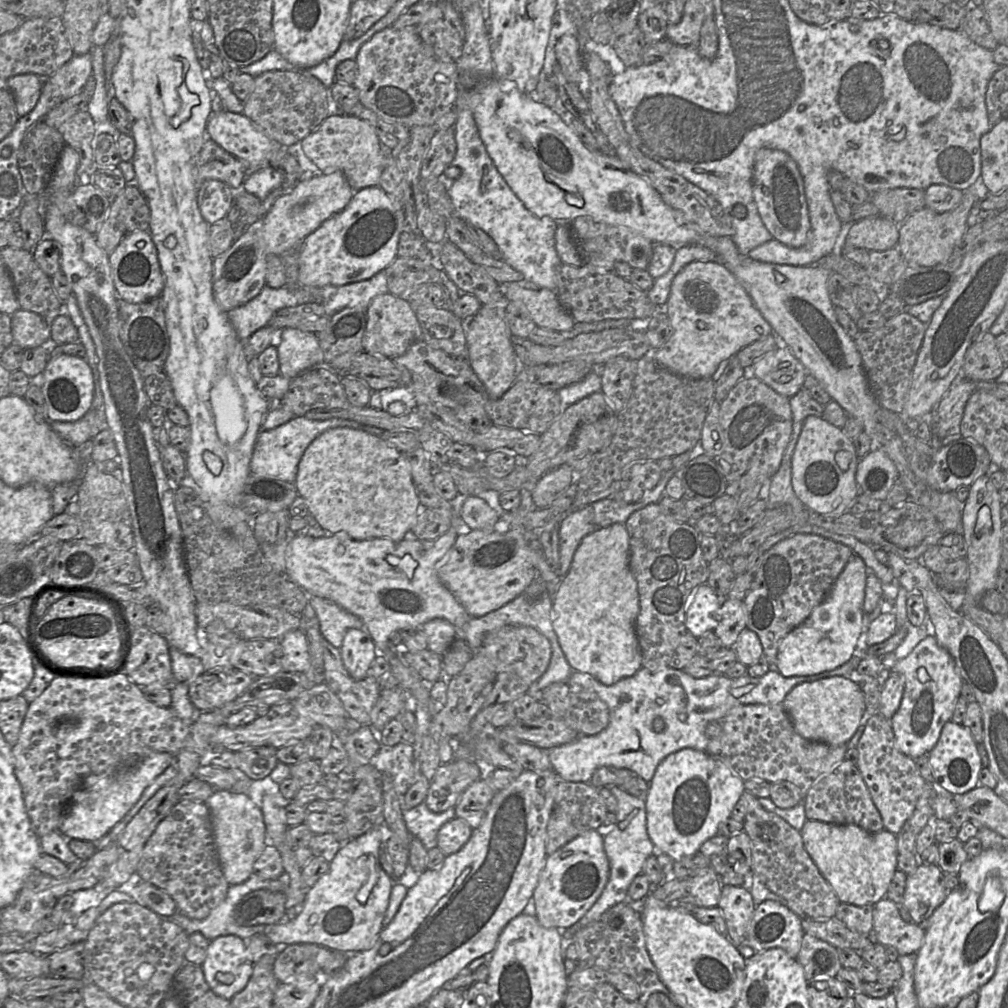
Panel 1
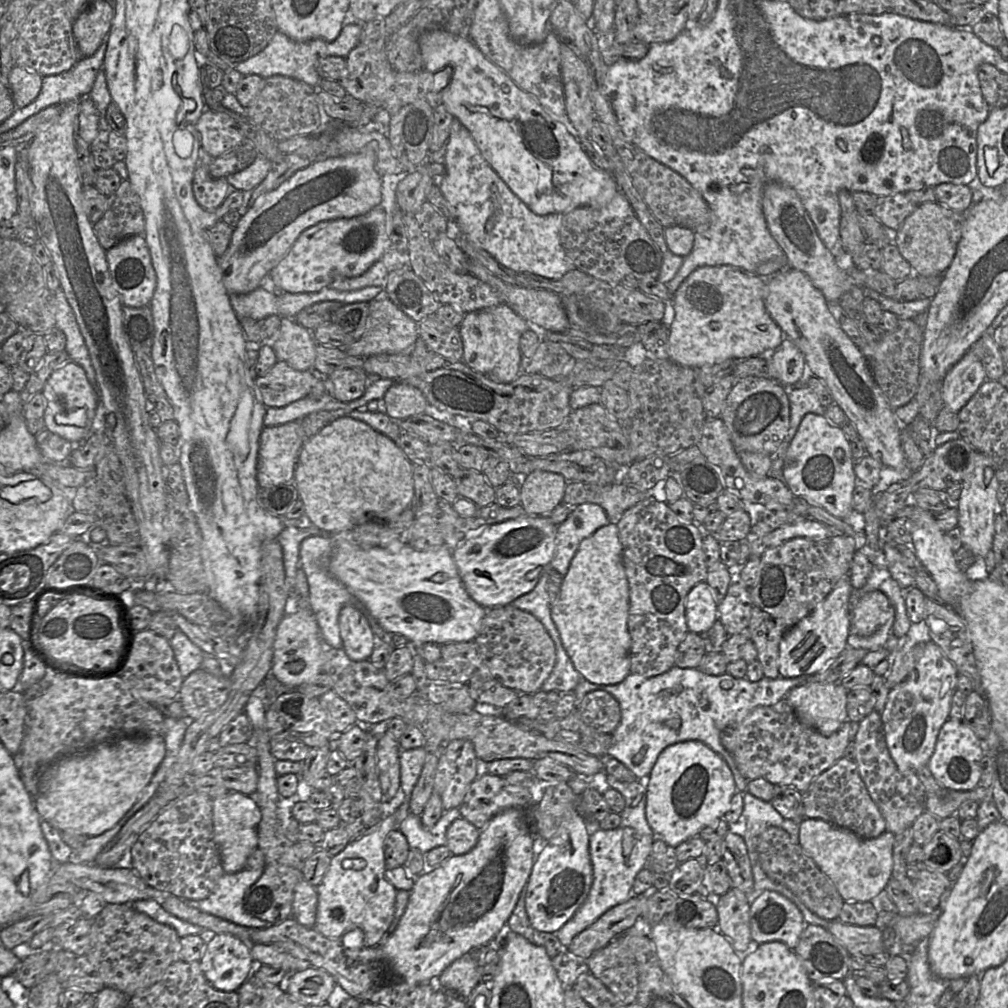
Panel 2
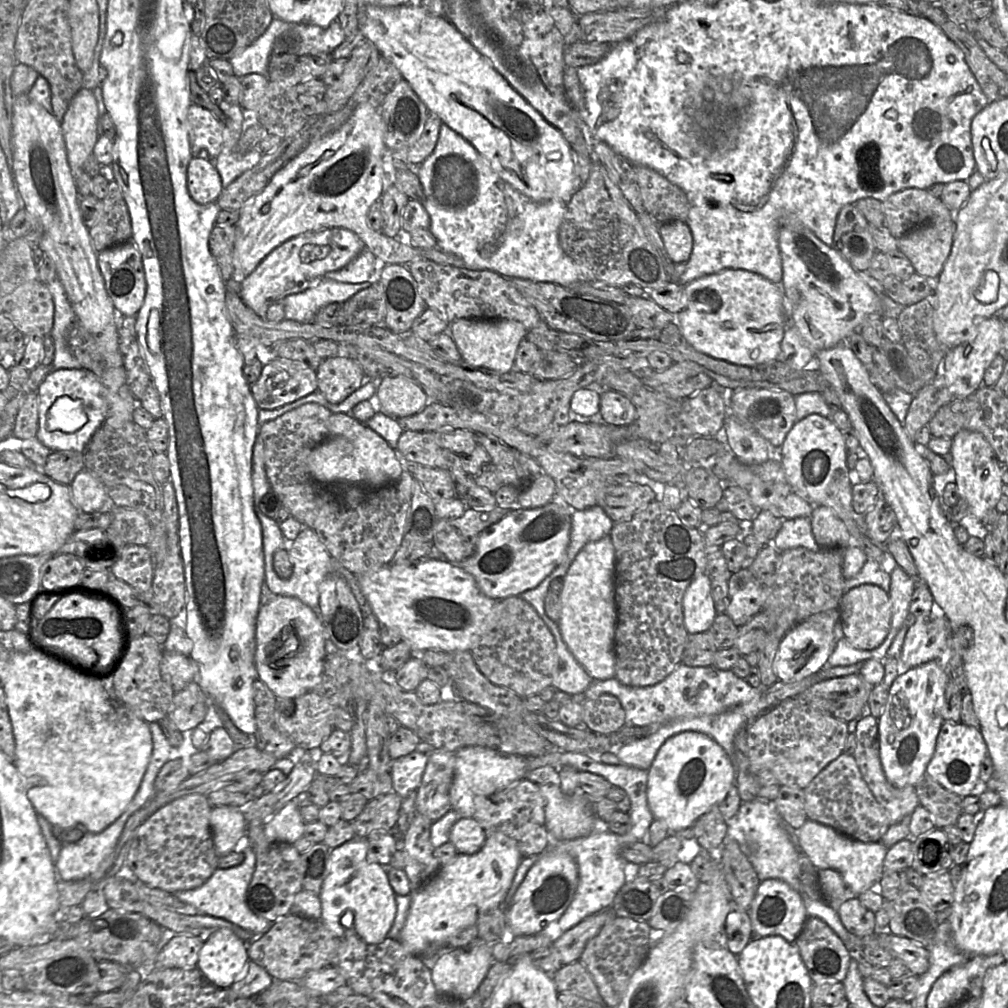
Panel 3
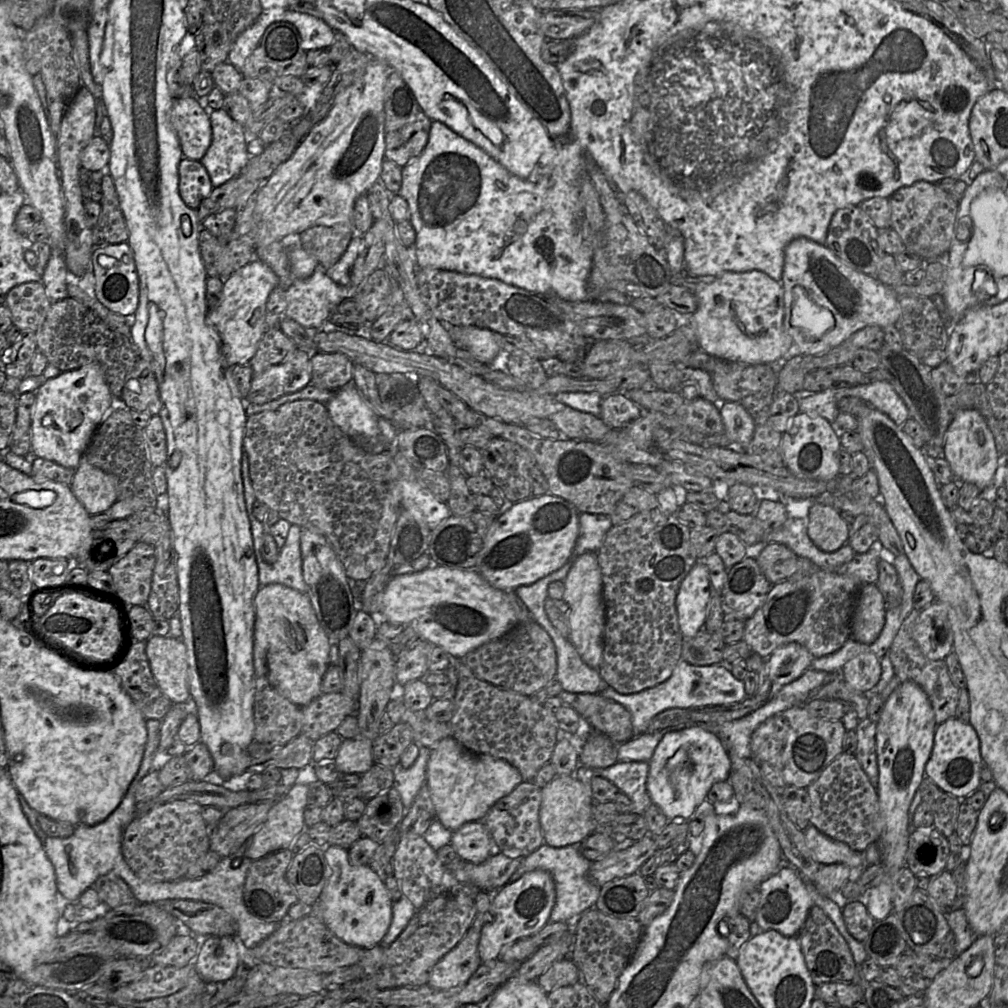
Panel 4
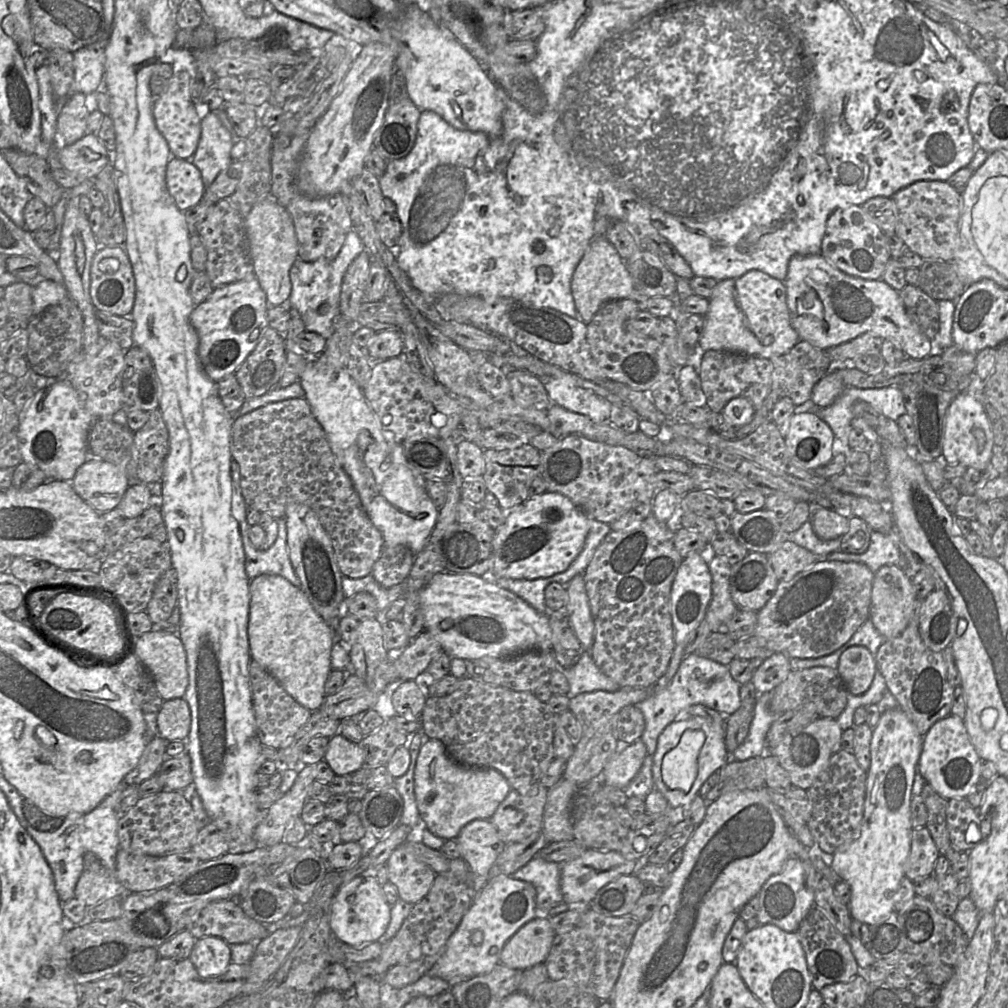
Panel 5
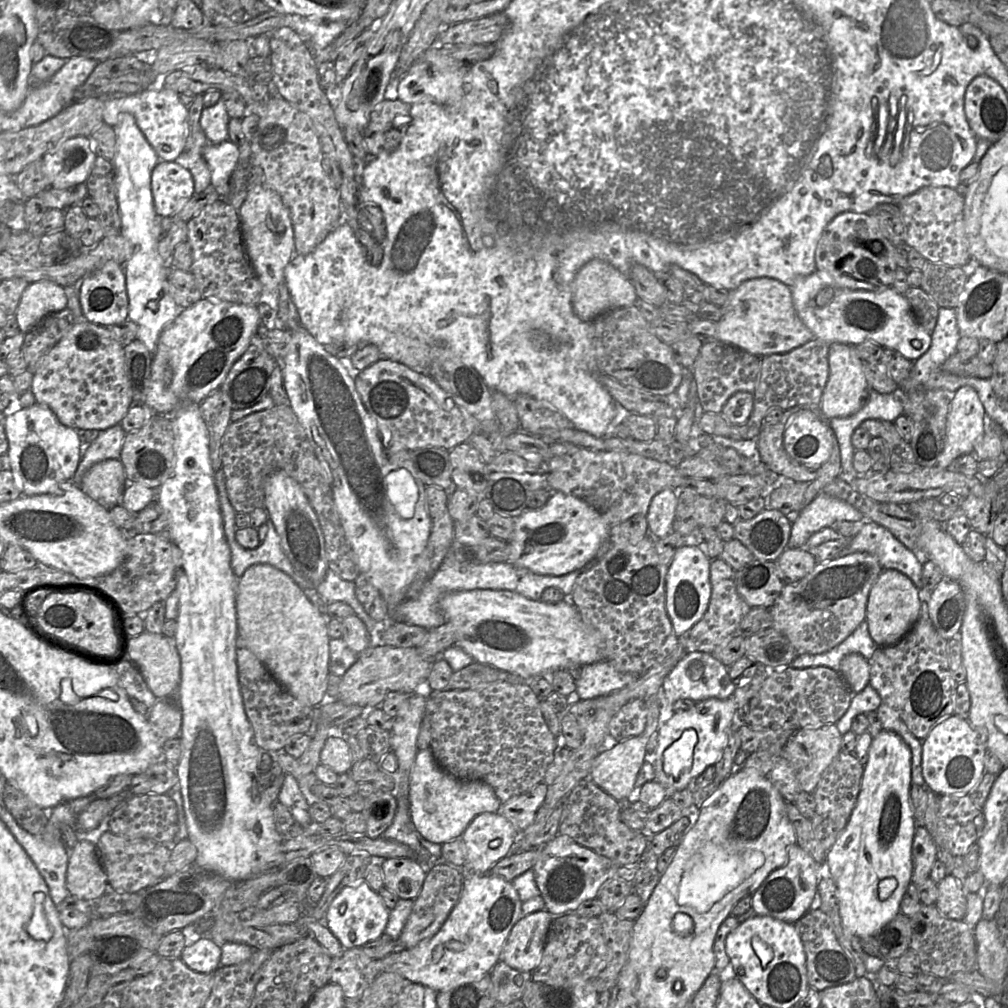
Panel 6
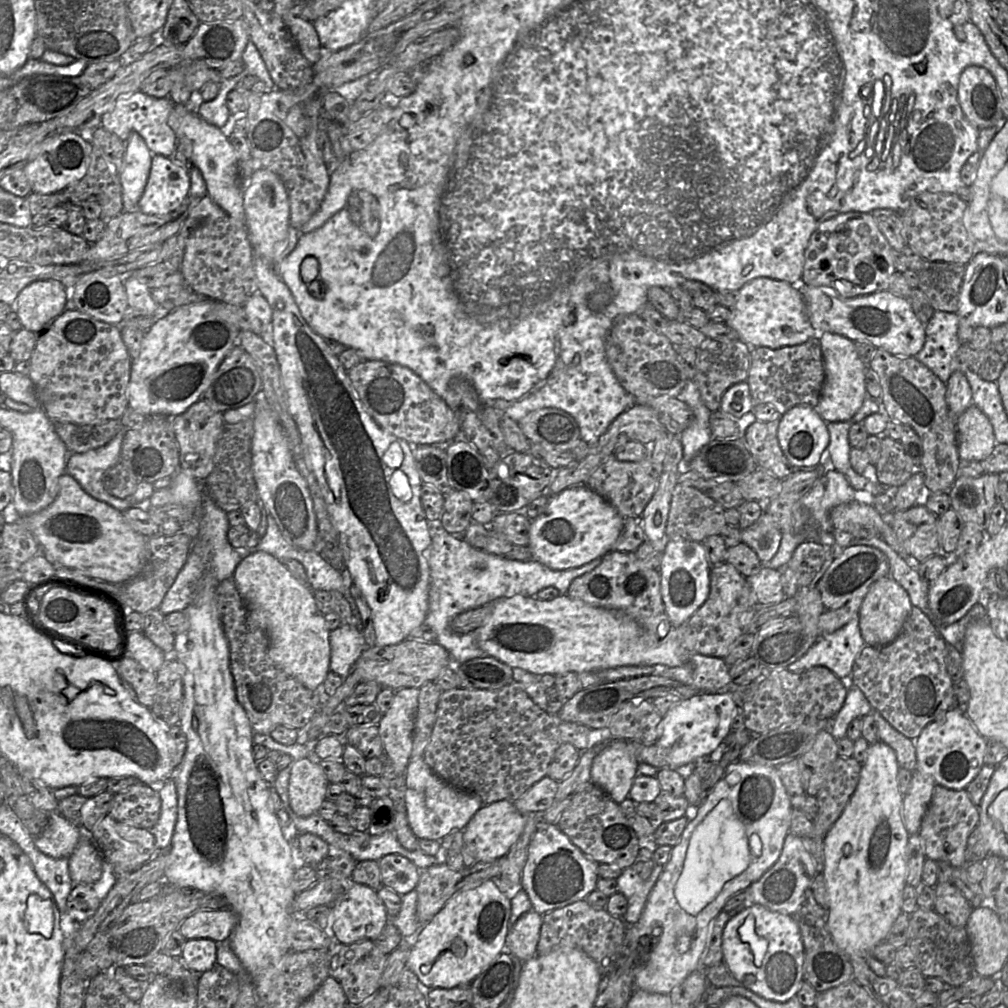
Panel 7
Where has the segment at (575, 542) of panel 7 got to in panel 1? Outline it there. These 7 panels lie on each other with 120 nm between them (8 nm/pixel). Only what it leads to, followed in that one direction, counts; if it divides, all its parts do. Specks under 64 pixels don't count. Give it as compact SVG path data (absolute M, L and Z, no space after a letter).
M472 530L469 534L458 535L446 559L439 566L440 580L470 617L482 617L505 606L523 594L536 576L530 550L518 531Z

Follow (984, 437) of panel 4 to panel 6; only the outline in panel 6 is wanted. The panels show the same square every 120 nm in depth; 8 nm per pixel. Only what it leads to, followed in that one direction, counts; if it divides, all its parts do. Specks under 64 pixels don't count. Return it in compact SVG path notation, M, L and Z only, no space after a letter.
M961 386L954 392L949 405L944 446L936 465L941 468L948 468L957 457L972 453L976 442L982 437L984 429L985 409L983 404L972 387Z

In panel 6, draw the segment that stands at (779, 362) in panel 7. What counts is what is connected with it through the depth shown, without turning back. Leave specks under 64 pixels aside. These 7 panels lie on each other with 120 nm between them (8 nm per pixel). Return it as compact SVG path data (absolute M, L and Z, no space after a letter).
M813 337L788 352L761 357L761 369L753 392L752 413L742 426L732 424L728 437L736 440L757 439L764 425L765 415L772 407L779 407L785 411L799 405L819 406L829 375L829 344Z

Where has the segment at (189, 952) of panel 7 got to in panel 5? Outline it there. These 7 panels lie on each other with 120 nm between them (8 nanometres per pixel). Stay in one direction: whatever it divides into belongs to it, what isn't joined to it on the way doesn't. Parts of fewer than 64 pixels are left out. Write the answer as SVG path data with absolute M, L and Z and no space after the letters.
M214 936L199 938L188 959L200 976L204 978L221 976L232 963L230 944Z

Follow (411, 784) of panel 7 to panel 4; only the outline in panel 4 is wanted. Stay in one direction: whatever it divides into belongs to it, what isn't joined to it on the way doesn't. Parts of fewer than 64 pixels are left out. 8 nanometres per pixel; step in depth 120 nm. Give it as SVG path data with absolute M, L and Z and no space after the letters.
M453 737L440 740L430 749L425 784L436 819L451 831L466 822L482 821L499 799L511 793L523 781L519 770L509 762L488 754L473 753Z

